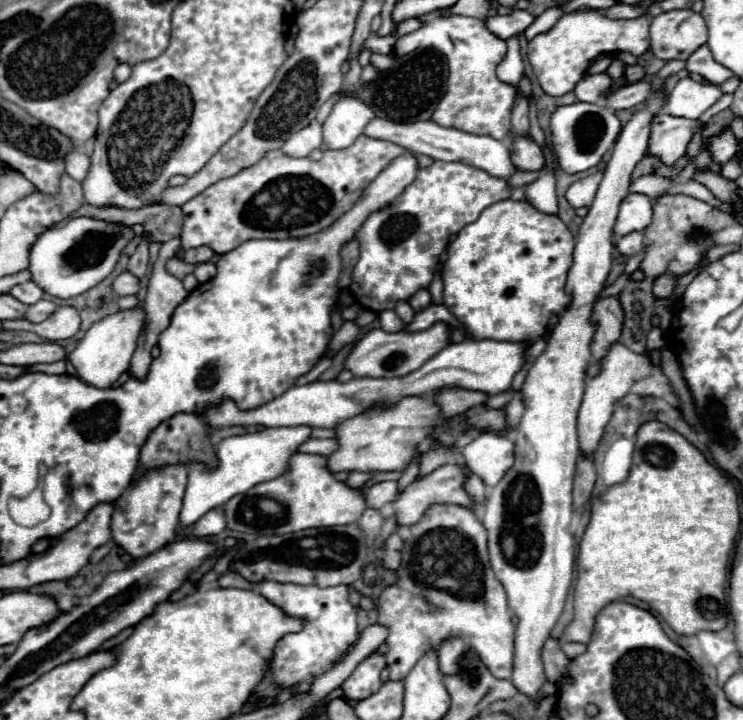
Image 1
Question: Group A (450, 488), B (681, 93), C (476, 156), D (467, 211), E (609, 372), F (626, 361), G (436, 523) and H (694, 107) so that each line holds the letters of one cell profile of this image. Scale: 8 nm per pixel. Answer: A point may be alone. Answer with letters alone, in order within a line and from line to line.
A
B H
C
D
E F
G

